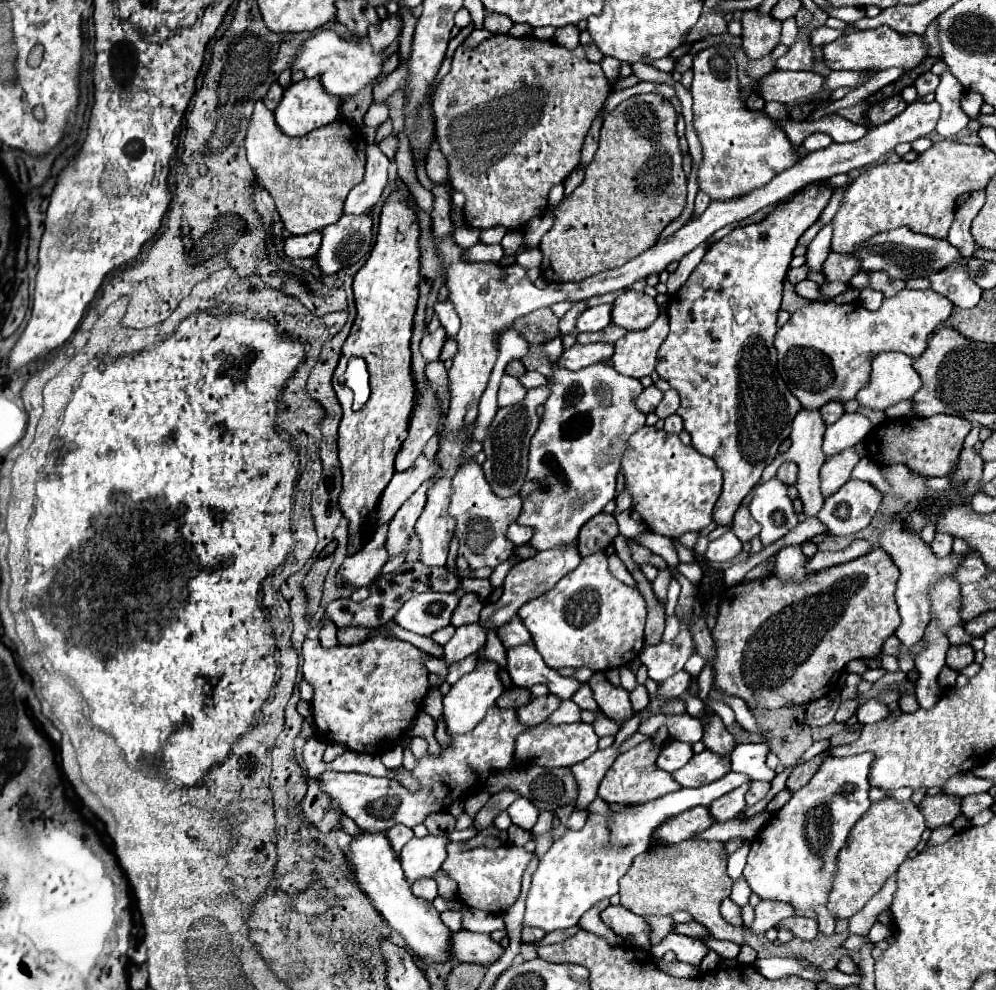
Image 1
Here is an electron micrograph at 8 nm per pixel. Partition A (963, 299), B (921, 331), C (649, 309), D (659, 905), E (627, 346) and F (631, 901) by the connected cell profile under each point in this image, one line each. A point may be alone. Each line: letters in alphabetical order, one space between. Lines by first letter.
A
B
C
D F
E

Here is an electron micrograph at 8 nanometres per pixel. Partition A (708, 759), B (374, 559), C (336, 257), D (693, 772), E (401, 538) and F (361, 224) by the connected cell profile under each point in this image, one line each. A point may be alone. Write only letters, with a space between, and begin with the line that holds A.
A D
B
C F
E

